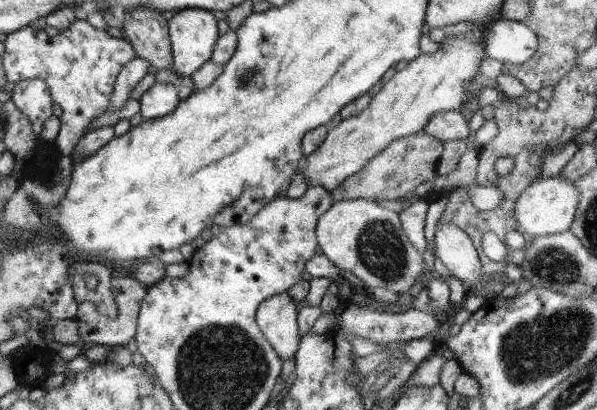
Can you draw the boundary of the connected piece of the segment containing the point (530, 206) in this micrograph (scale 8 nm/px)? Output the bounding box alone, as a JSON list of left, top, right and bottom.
[515,174,579,238]

